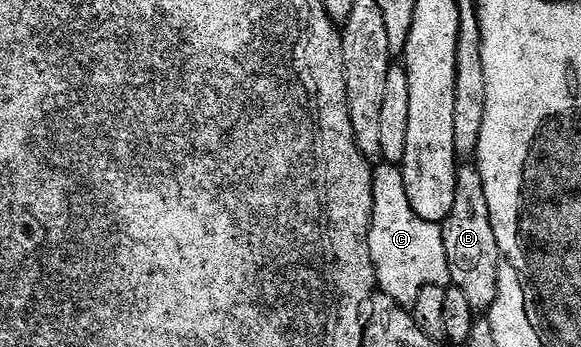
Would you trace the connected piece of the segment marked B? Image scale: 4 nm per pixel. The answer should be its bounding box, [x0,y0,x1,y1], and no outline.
[441,165,498,312]

